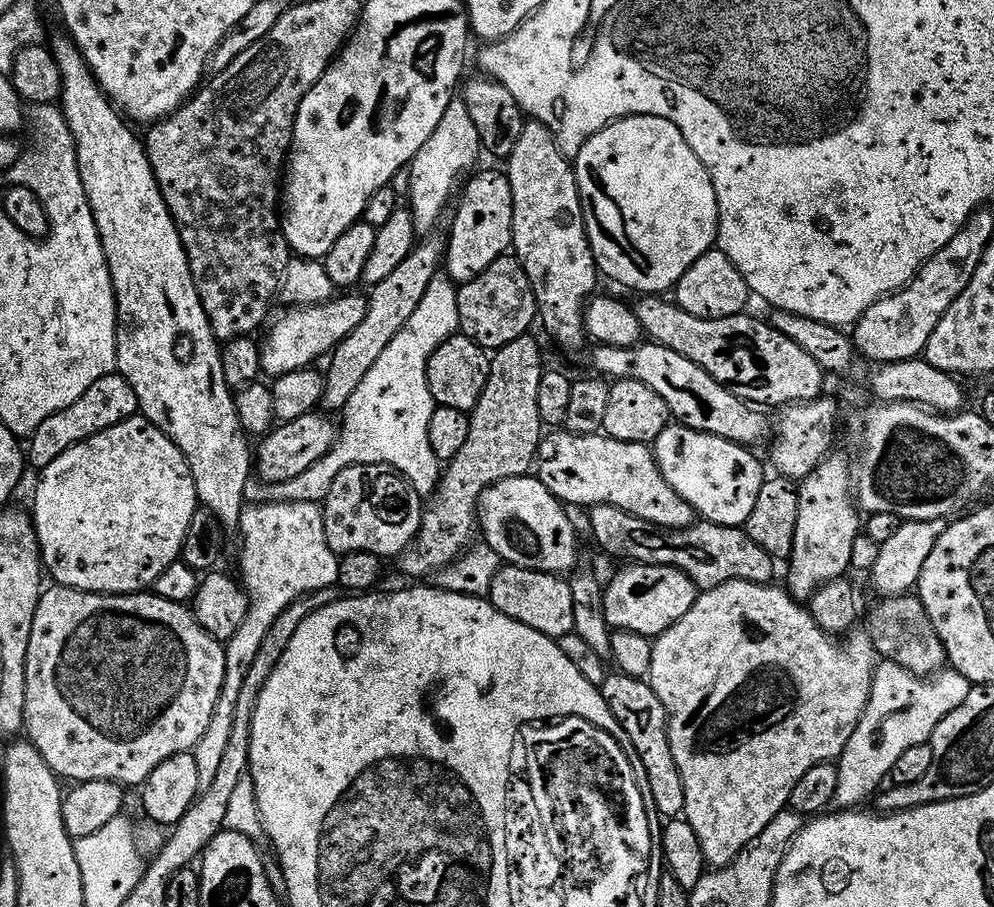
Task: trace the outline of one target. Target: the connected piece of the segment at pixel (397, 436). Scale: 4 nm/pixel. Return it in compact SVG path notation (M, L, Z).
M437 274L430 282L418 310L406 326L382 350L382 358L370 366L361 384L345 397L338 419L336 444L328 454L300 477L269 487L267 499L321 503L334 478L352 464L384 464L400 473L422 500L431 499L442 475L442 462L430 446L430 418L437 404L428 381L429 361L437 348L460 332L460 308L452 308L452 293L458 290L447 275Z

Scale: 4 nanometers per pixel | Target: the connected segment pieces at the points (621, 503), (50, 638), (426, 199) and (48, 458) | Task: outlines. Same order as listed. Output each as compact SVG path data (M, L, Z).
M554 430L540 441L534 472L546 490L565 505L609 504L660 528L689 527L694 520L693 508L668 485L656 465L655 455L646 449L644 444L618 442L599 433L579 435Z
M52 586L52 589L41 591L40 600L36 603L36 613L34 614L34 622L30 630L30 642L28 643L28 661L24 663L24 727L23 731L27 739L31 741L33 747L40 751L42 758L47 762L50 770L55 772L61 781L67 782L72 780L77 785L95 780L109 780L110 783L121 784L123 786L130 786L130 784L137 784L143 786L147 784L150 774L154 774L154 770L158 770L158 766L162 766L162 762L166 762L170 758L181 754L188 754L195 749L196 744L206 734L206 730L212 721L212 713L216 711L216 706L220 702L221 695L224 691L224 677L228 674L228 654L225 645L204 629L199 622L197 622L193 609L185 606L183 603L176 603L172 600L164 600L162 597L155 594L133 594L123 598L114 596L102 596L95 592L75 592L72 588L62 588L59 586Z
M453 99L446 110L436 133L428 140L428 146L418 152L408 167L408 200L417 233L428 232L440 220L460 172L475 164L483 145L478 130L471 121L468 108L463 99Z
M113 374L104 376L90 386L84 395L74 402L74 406L66 406L66 410L58 410L34 434L26 444L26 460L36 470L43 470L58 458L58 454L66 454L70 446L78 446L86 438L98 434L102 430L110 430L110 426L118 426L123 420L130 420L140 412L140 403L130 386L130 382L123 376Z

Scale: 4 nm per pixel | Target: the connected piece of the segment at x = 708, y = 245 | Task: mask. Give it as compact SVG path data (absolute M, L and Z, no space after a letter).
M628 116L622 120L613 121L607 128L601 128L600 131L589 136L579 152L575 153L574 160L576 160L574 177L580 181L580 188L584 188L584 198L578 204L578 208L584 211L582 225L587 233L599 271L605 277L608 275L614 283L621 284L622 287L629 288L632 292L644 292L640 294L648 298L656 298L664 294L660 292L671 293L682 278L682 274L686 274L686 270L690 270L690 266L694 266L694 262L698 262L698 258L702 258L702 254L713 247L716 235L712 182L708 179L694 150L690 150L686 138L682 138L682 130L678 130L678 126L674 126L674 122L670 122L666 118Z

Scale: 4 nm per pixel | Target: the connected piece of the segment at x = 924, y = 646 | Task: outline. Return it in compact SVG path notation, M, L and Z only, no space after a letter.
M896 598L884 602L881 608L872 612L872 628L870 627L872 643L884 660L893 660L895 664L910 669L917 674L935 674L945 667L946 657L940 639L928 618L924 614L924 606L916 598Z

